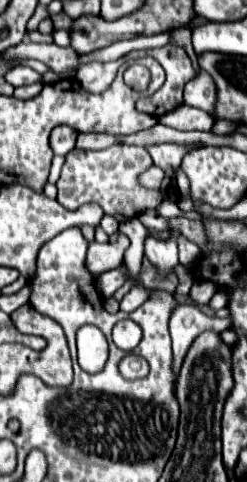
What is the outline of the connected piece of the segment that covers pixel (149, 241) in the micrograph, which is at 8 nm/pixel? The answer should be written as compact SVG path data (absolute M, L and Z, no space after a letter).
M178 232L170 234L170 240L156 240L152 236L146 236L144 240L144 254L148 260L152 260L160 272L170 274L172 266L178 262L178 250L176 250L176 236Z

